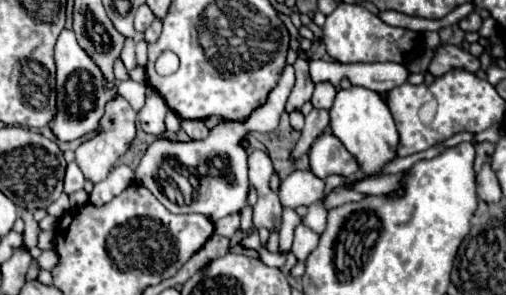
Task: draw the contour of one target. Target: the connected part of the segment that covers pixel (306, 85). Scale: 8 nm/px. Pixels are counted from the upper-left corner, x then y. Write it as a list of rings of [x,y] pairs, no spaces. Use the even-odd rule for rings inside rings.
[[[297,72],[295,88],[293,88],[293,92],[291,92],[289,100],[287,100],[287,112],[289,112],[289,114],[295,112],[295,110],[301,110],[301,106],[303,106],[305,102],[309,102],[311,96],[313,96],[315,84],[309,80],[309,72],[303,72],[303,74]],[[303,74],[305,74],[305,76],[303,76]]]

